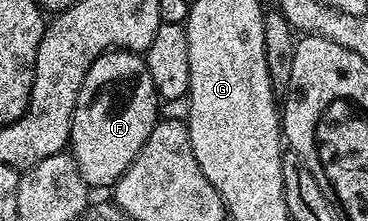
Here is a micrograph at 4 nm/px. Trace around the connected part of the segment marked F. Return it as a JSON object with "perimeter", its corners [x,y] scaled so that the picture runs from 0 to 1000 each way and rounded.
{"perimeter":[[[307,222],[266,253],[228,339],[185,606],[190,697],[212,747],[212,783],[223,783],[223,819],[250,855],[302,851],[313,837],[332,783],[342,783],[364,710],[375,710],[386,656],[397,656],[397,620],[408,620],[427,548],[429,434],[418,367],[408,367],[402,303],[391,290],[391,249],[367,231]]]}

